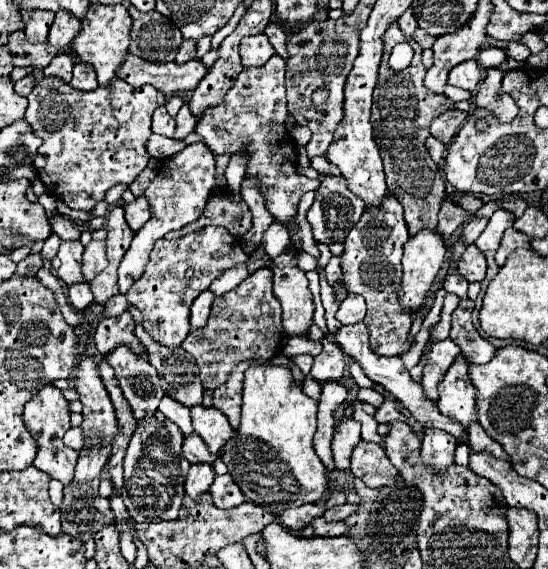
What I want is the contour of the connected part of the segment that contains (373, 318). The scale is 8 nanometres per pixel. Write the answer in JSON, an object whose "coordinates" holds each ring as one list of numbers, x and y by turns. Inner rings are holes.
{"coordinates":[[388,195,384,197,384,207,364,211,364,215,344,241,344,253,340,257,346,289,366,299,368,313,364,317,364,325,370,331,370,347,380,357,400,357,412,347,412,315,406,313,398,303,398,289,402,283,400,259,404,253,404,243,408,239,410,237,406,221,402,217,402,205,396,201,396,197]]}

